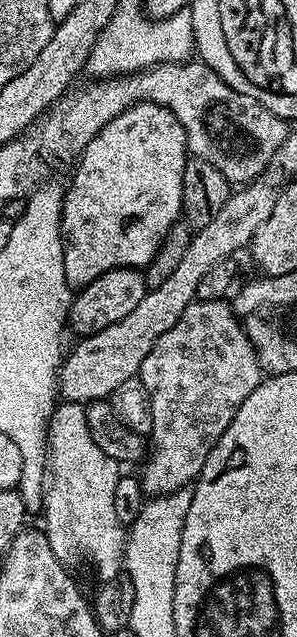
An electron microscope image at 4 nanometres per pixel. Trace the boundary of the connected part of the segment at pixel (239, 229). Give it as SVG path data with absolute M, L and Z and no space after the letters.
M251 182L238 190L232 191L231 197L213 214L209 226L198 229L189 242L189 250L181 257L177 270L169 274L169 279L161 282L161 286L150 289L141 298L137 310L133 310L121 322L113 322L113 326L105 326L92 336L82 337L72 352L66 353L59 369L57 392L64 401L86 405L90 401L110 397L121 386L121 382L129 382L139 375L139 367L149 358L149 350L157 346L157 338L185 314L190 304L197 299L197 285L201 278L217 262L232 259L236 254L248 247L257 234L257 230L273 214L277 188L264 182Z

